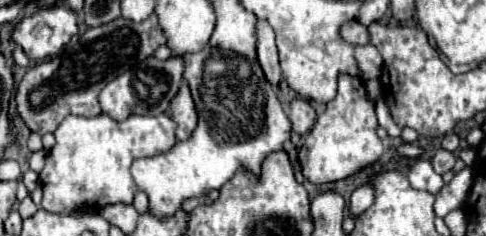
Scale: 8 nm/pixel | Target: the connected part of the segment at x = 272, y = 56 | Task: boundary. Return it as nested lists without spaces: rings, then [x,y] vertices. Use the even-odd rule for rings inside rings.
[[[258,20],[256,24],[256,54],[258,54],[258,62],[264,70],[266,80],[276,88],[282,72],[280,72],[278,52],[274,44],[274,30],[264,20]]]

